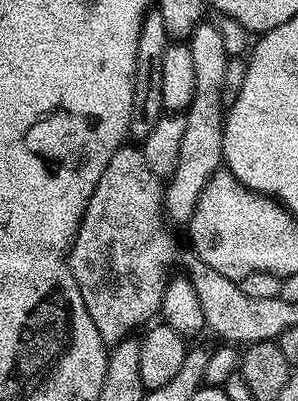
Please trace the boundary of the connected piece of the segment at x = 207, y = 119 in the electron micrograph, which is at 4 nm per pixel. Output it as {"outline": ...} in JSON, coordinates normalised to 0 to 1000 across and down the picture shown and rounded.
{"outline":[[[705,52],[674,55],[661,72],[648,72],[634,115],[648,132],[648,252],[621,279],[621,329],[607,342],[594,414],[550,464],[550,529],[570,549],[577,544],[614,559],[638,554],[674,479],[748,406],[748,232],[755,175],[768,152],[762,107],[748,100],[745,82]]]}

